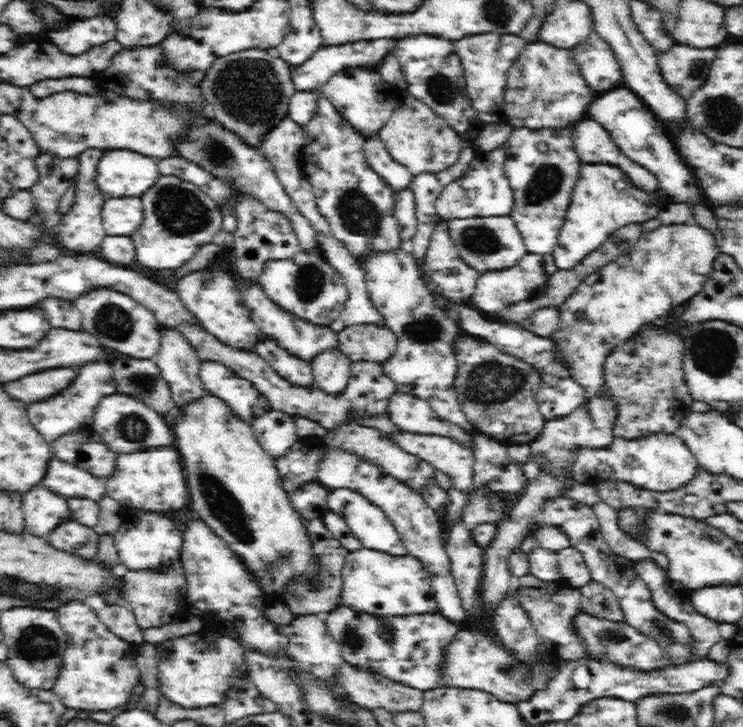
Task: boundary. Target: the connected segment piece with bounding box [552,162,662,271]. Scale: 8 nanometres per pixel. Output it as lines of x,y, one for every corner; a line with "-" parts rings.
581,163
580,182
572,193
564,226
560,230
560,240
552,252
556,268
570,271
611,240
614,232
632,223
641,224
658,217
662,207
659,206
660,195
657,190
646,192
630,180
628,173
611,164

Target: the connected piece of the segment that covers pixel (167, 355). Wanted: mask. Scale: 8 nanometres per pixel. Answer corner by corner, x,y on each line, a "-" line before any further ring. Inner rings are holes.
166,326
161,327
164,328
163,340
160,351
153,358
153,361
160,369
161,375
168,383
171,392
173,400
173,412
171,417
178,419
185,416
185,412
187,412
186,408
188,408
189,405
195,403
196,400
203,399
204,396
208,395
208,392
199,377
201,360
197,357
192,346
188,344
188,341
186,341
184,336
181,336
180,333
173,332
172,328
167,328

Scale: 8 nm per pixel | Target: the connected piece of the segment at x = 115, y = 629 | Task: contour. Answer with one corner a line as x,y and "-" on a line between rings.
106,604
104,608
98,610
97,615
108,627
108,630
120,638
137,645
144,642
142,629
136,621
136,615
126,604

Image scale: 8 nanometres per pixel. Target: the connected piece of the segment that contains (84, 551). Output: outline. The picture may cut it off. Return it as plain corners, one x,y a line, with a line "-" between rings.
72,518
61,521
46,537
52,546
73,552
77,556
96,558
99,534
91,526
76,522

